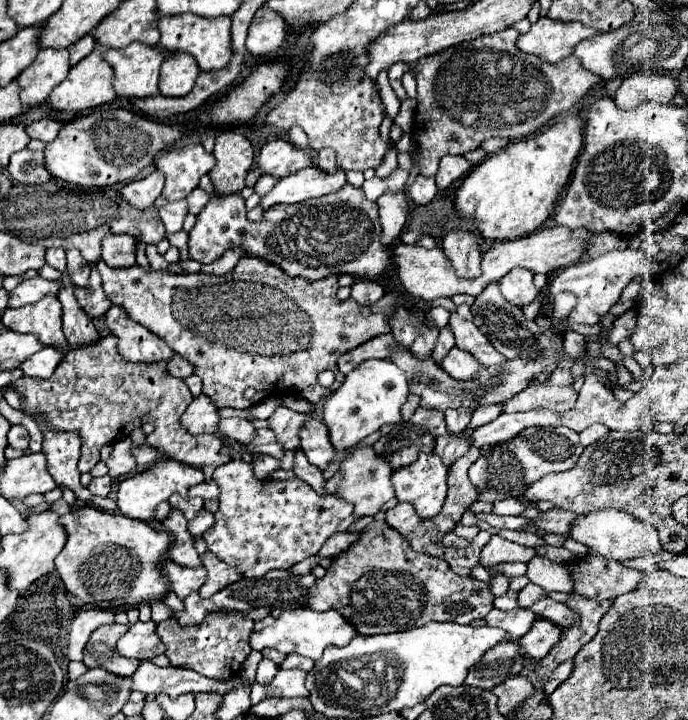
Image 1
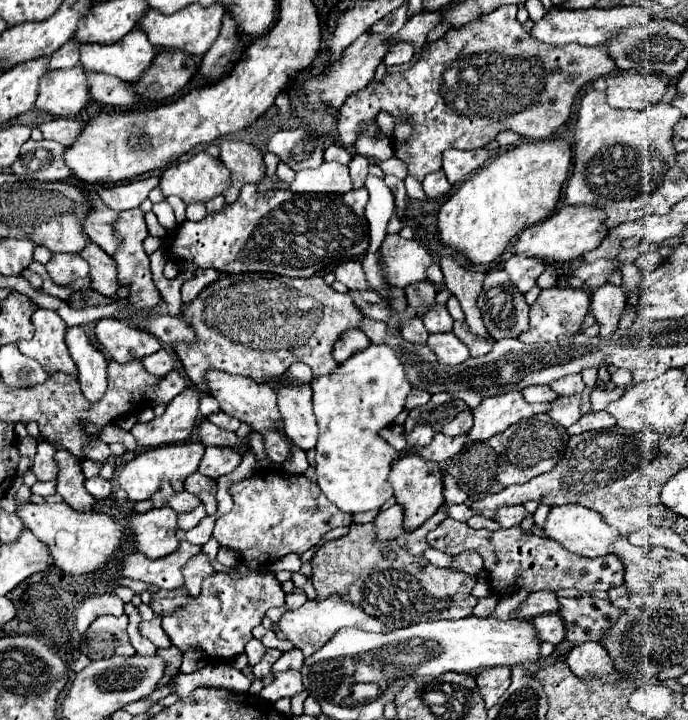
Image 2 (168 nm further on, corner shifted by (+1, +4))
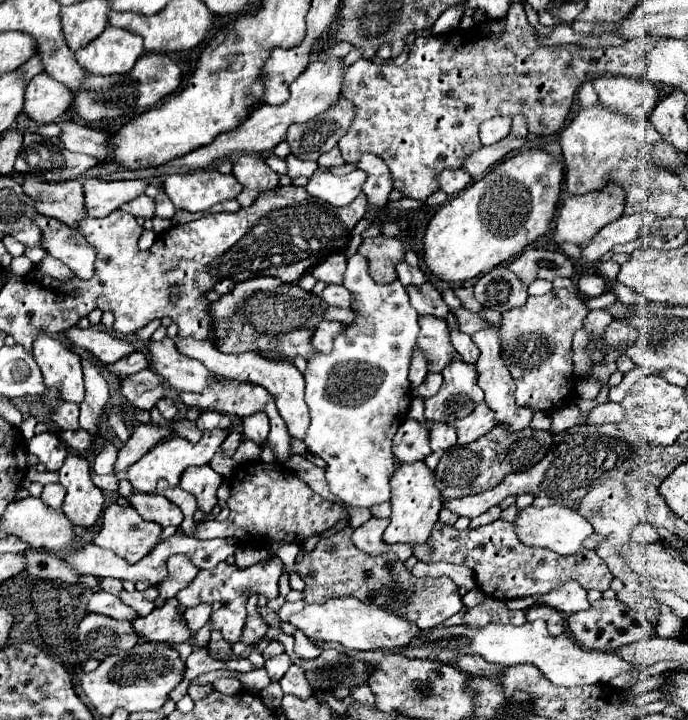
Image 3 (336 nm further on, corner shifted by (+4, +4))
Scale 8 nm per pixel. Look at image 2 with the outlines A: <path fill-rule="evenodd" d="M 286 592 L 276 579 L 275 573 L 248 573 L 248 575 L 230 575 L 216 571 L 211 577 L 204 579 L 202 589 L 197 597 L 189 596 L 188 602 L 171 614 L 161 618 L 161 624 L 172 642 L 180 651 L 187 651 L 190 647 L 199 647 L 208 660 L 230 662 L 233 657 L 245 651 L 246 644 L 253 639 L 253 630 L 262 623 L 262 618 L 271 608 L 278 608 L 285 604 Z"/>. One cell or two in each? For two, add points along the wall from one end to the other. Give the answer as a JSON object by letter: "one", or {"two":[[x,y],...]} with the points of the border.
{"A":"one"}

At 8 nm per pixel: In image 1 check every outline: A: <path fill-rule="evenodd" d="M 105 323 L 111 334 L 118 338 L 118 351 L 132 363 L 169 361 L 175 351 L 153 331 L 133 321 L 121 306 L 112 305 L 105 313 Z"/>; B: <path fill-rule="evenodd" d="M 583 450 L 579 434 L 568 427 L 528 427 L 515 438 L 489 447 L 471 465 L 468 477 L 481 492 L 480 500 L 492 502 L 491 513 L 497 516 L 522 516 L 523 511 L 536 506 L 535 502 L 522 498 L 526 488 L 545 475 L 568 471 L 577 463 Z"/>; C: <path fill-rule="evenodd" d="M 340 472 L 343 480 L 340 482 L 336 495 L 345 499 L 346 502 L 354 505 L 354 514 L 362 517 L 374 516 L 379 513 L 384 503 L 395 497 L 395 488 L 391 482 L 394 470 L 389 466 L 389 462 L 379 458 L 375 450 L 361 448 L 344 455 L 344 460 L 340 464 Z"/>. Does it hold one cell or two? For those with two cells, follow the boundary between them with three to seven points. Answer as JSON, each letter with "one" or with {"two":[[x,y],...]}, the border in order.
{"A":"one","B":{"two":[[521,498],[510,496],[491,501]]},"C":"one"}

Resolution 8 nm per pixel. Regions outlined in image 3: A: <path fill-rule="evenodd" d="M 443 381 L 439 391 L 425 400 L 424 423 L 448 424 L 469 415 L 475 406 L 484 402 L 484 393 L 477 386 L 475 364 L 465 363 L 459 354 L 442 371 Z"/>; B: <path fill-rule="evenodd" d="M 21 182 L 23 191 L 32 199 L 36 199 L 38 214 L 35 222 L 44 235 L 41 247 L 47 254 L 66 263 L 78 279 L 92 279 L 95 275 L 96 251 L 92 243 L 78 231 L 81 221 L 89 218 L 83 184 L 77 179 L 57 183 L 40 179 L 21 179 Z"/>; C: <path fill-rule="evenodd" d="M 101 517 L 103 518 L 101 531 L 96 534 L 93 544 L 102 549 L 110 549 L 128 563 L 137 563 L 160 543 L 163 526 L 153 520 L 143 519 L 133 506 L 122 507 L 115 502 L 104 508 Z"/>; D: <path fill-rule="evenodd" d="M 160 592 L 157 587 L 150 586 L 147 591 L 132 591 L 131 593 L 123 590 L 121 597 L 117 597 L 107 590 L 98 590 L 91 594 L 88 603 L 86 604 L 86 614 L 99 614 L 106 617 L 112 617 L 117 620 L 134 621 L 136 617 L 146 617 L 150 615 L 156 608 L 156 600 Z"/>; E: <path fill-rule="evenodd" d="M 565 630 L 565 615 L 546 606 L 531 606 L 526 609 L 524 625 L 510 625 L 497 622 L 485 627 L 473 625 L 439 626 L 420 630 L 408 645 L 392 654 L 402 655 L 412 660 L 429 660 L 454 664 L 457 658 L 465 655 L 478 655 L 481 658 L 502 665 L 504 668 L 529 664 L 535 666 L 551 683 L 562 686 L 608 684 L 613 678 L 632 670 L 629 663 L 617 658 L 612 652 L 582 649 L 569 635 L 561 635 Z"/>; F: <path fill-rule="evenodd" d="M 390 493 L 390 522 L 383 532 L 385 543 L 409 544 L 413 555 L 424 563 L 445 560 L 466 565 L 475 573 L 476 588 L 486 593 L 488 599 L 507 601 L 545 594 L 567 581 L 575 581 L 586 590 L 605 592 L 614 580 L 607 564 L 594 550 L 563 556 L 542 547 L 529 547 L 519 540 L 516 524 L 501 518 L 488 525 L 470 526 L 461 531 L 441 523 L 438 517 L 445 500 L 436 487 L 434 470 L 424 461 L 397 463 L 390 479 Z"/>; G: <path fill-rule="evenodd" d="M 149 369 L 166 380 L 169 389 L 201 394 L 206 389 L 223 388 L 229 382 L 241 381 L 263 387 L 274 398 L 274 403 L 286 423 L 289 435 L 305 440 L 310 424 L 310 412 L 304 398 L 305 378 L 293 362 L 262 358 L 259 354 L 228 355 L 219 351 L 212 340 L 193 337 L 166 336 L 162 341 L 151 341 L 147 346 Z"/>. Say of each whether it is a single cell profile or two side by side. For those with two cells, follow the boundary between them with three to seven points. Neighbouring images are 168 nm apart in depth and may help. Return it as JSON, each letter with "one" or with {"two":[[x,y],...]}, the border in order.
{"A":"one","B":{"two":[[38,214],[52,216],[77,230]]},"C":"one","D":{"two":[[120,597],[123,602],[132,608],[137,616]]},"E":{"two":[[526,622],[541,619],[551,634],[560,635]]},"F":{"two":[[437,519],[432,525],[427,538],[423,542],[417,542],[411,546]]},"G":{"two":[[172,338],[172,342],[178,352],[191,358],[197,358],[229,381]]}}

